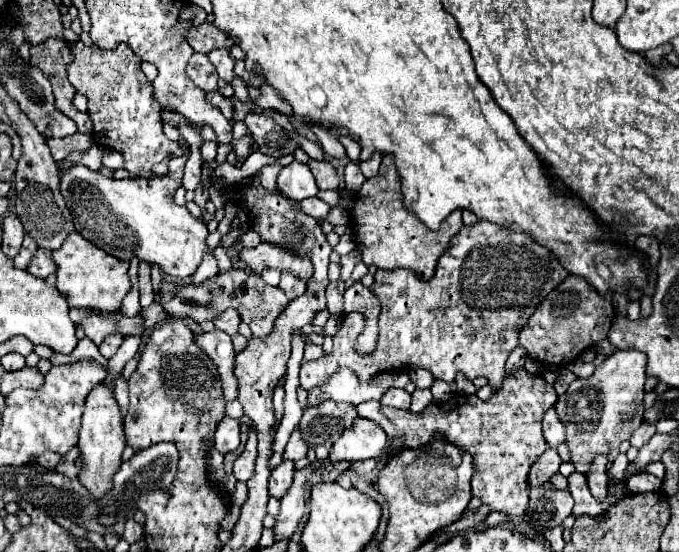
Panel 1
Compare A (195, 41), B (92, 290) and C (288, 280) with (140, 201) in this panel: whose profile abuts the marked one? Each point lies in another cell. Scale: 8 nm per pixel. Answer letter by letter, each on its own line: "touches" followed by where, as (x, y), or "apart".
A: apart
B: touches (100, 247)
C: apart

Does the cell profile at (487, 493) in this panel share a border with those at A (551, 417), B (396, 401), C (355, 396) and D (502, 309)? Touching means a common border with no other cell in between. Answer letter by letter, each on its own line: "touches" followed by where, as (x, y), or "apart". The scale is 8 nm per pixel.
A: touches (542, 425)
B: touches (393, 407)
C: touches (365, 401)
D: touches (501, 382)

